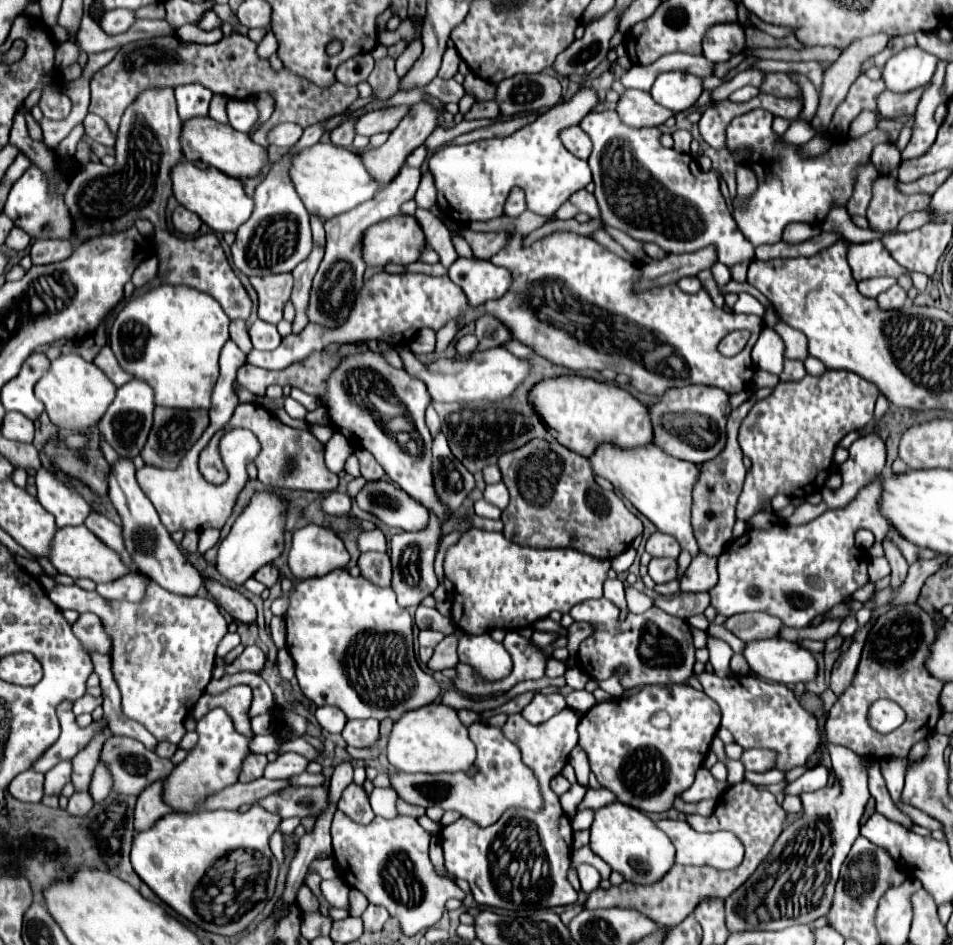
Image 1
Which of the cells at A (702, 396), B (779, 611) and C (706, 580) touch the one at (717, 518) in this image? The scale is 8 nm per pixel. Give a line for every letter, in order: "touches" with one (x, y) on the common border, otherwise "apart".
A: touches (725, 442)
B: touches (725, 548)
C: touches (708, 556)

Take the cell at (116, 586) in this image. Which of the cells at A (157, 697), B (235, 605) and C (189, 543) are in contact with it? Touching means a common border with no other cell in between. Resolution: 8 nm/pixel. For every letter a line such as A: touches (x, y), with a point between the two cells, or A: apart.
A: touches (124, 599)
B: apart
C: apart

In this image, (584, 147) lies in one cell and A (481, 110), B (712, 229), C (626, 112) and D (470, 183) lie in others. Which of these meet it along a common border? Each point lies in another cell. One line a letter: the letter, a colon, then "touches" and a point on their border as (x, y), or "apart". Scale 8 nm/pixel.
A: apart
B: touches (588, 138)
C: apart
D: touches (565, 146)

